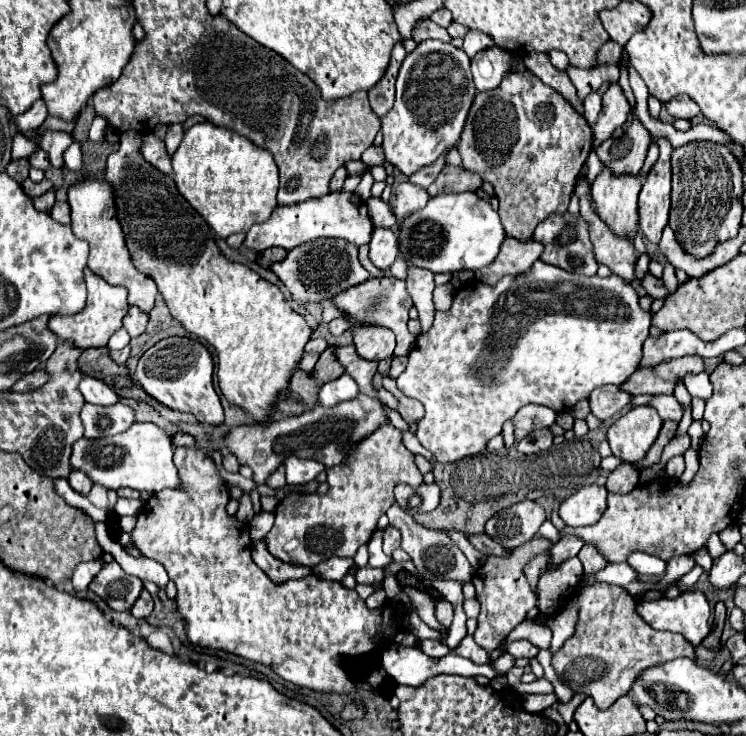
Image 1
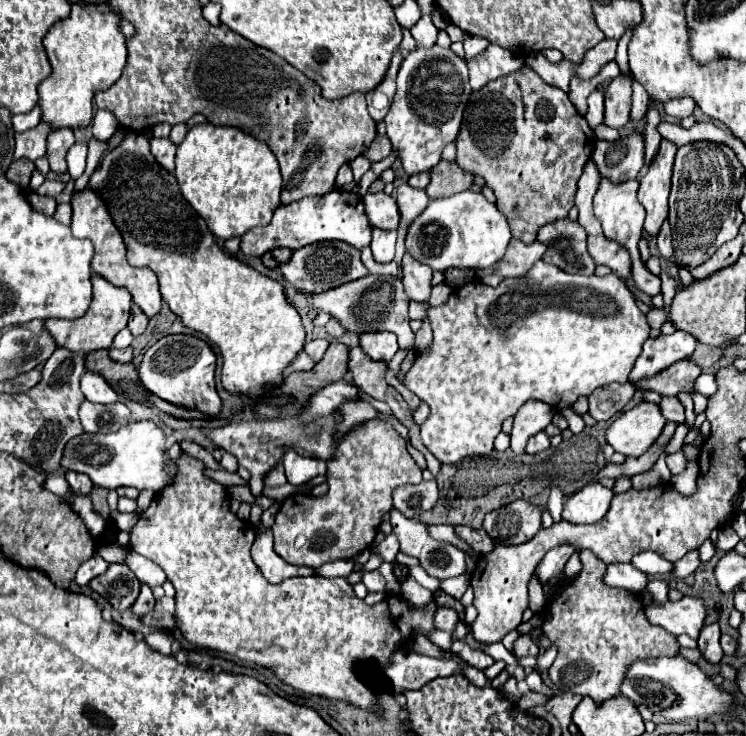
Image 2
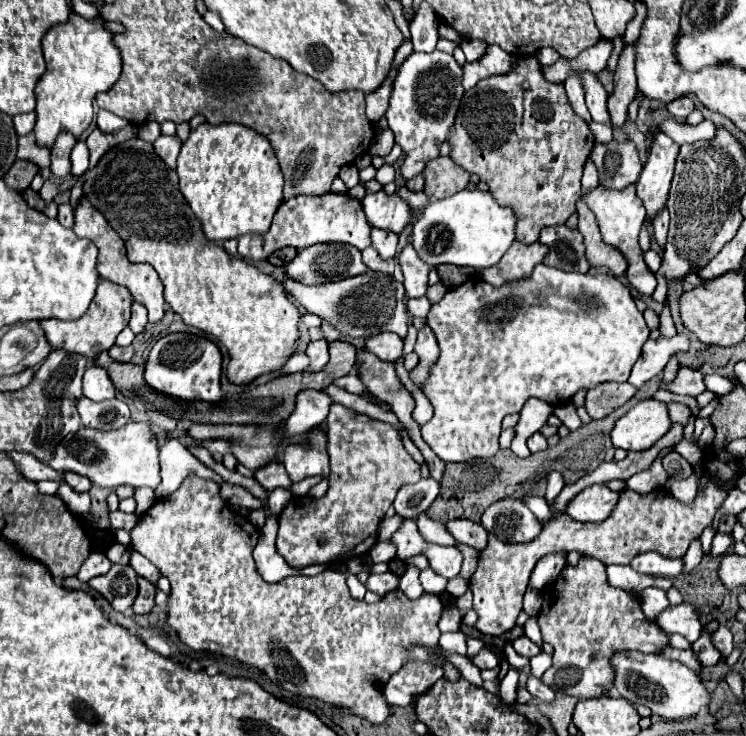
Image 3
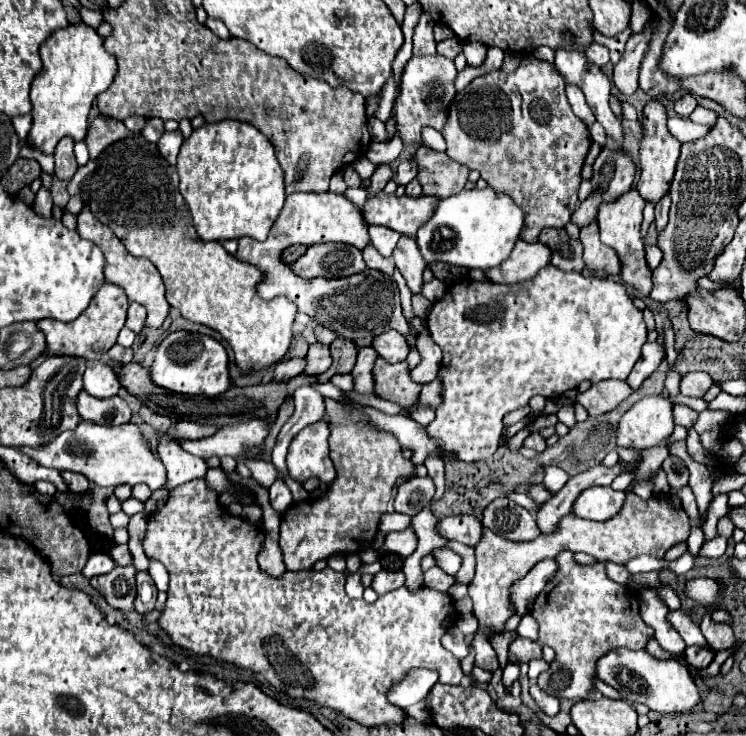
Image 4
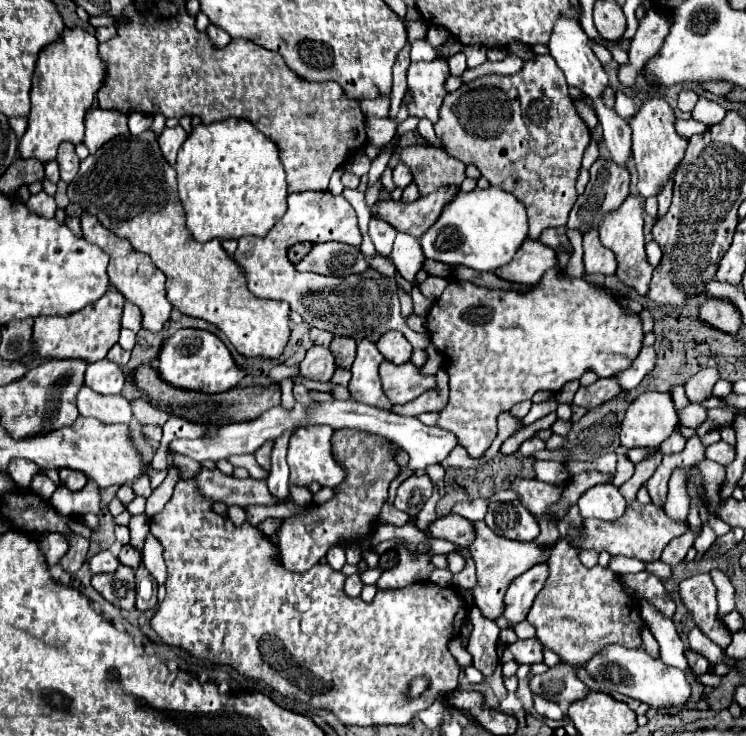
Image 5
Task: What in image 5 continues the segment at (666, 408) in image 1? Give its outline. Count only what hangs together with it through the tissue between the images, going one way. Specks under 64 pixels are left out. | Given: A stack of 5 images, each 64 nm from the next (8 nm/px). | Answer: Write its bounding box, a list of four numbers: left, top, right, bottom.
[678,404,706,430]

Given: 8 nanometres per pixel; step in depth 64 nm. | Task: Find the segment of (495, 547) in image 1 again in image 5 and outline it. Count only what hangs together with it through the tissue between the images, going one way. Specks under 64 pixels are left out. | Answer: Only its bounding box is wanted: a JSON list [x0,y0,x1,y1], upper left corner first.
[430,514,476,546]

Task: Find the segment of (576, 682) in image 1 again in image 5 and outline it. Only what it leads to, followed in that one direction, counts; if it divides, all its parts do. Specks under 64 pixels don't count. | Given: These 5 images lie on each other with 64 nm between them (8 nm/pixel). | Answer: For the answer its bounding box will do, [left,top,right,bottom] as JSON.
[528,540,642,704]

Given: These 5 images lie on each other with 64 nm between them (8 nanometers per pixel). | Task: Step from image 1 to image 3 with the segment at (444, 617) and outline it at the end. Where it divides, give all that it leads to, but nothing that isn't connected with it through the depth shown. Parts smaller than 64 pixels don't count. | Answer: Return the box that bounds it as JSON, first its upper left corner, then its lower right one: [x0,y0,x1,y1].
[438,607,462,632]

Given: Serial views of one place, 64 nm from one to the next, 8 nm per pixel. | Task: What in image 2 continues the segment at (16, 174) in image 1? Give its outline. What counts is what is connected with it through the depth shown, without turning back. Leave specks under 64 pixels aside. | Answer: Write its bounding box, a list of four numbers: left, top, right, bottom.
[6,158,34,188]

